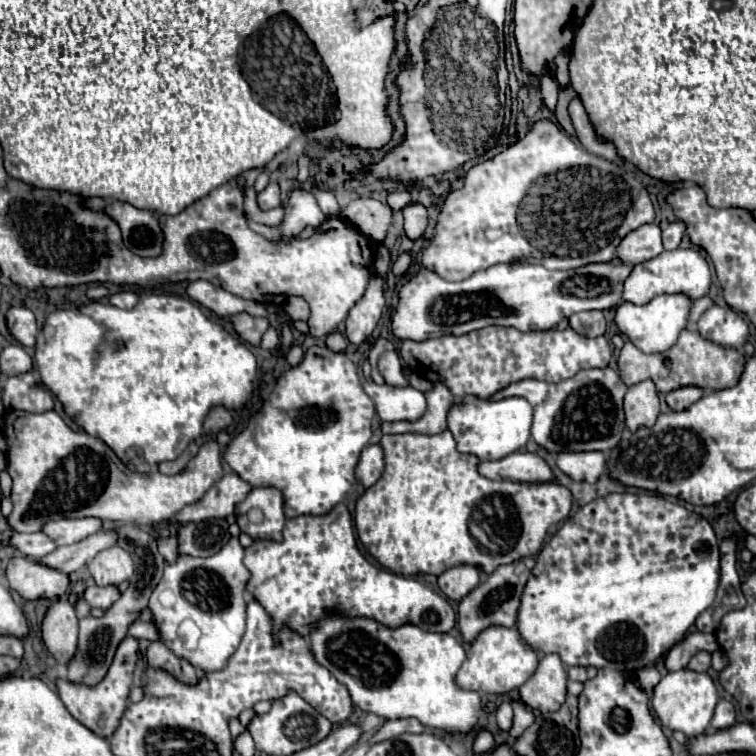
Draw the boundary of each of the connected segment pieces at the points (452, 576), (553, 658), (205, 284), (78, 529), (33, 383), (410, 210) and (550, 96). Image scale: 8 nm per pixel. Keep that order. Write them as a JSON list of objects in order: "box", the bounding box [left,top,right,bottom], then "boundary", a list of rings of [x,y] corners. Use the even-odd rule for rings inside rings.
[{"box":[438,565,480,601],"boundary":[[[458,565],[458,567],[446,569],[438,577],[438,587],[448,599],[460,601],[478,585],[478,581],[480,581],[480,571],[476,567]]]},{"box":[520,655,566,711],"boundary":[[[544,655],[538,671],[520,687],[520,699],[538,711],[558,711],[566,699],[566,681],[566,667],[560,655]]]},{"box":[186,281,268,317],"boundary":[[[192,281],[186,291],[194,301],[208,307],[210,311],[214,311],[220,317],[236,315],[236,313],[242,313],[242,311],[246,311],[250,315],[258,315],[258,317],[268,315],[266,307],[262,303],[246,301],[242,297],[236,297],[236,295],[224,291],[222,287],[214,287],[210,281]]]},{"box":[44,517,104,545],"boundary":[[[94,517],[58,519],[58,521],[46,523],[44,533],[48,537],[52,537],[58,545],[70,545],[70,543],[78,543],[78,541],[94,535],[102,527],[104,527],[104,521],[102,519],[94,519]]]},{"box":[2,373,54,413],"boundary":[[[22,373],[6,379],[2,403],[4,407],[42,413],[54,407],[54,397],[34,373]]]},{"box":[402,203,428,241],"boundary":[[[410,203],[402,209],[404,213],[404,229],[406,229],[406,235],[416,241],[418,237],[422,237],[426,225],[428,225],[428,211],[424,205],[420,203]]]},{"box":[540,73,558,109],"boundary":[[[544,73],[540,77],[540,91],[542,91],[542,97],[544,97],[544,103],[554,109],[556,107],[556,99],[558,99],[558,85],[554,83],[554,79],[550,77],[550,73]]]}]

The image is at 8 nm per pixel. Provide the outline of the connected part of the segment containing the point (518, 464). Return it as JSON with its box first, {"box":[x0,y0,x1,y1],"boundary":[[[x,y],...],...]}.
{"box":[478,451,556,483],"boundary":[[[528,451],[510,453],[498,461],[482,461],[478,471],[488,479],[512,479],[518,483],[552,483],[556,481],[550,465]]]}

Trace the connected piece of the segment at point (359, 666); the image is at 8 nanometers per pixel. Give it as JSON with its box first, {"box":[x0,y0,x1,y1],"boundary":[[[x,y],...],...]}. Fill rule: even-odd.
{"box":[310,617,484,733],"boundary":[[[330,617],[318,623],[310,633],[310,649],[314,659],[324,665],[340,683],[344,683],[352,695],[356,707],[376,713],[384,719],[414,717],[424,727],[442,729],[446,733],[472,733],[480,713],[484,711],[482,695],[478,691],[460,689],[454,681],[456,671],[466,659],[462,643],[450,633],[428,633],[416,625],[402,625],[398,629],[388,629],[372,619],[352,619],[344,621],[340,617]]]}

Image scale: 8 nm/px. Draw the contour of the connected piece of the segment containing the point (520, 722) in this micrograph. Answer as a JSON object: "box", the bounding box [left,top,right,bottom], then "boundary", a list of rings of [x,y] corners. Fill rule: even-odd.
{"box":[510,699,534,737],"boundary":[[[514,699],[512,707],[514,707],[514,727],[510,729],[510,733],[512,737],[518,737],[522,735],[522,731],[526,731],[526,727],[530,727],[530,723],[534,723],[534,713],[520,699]]]}

